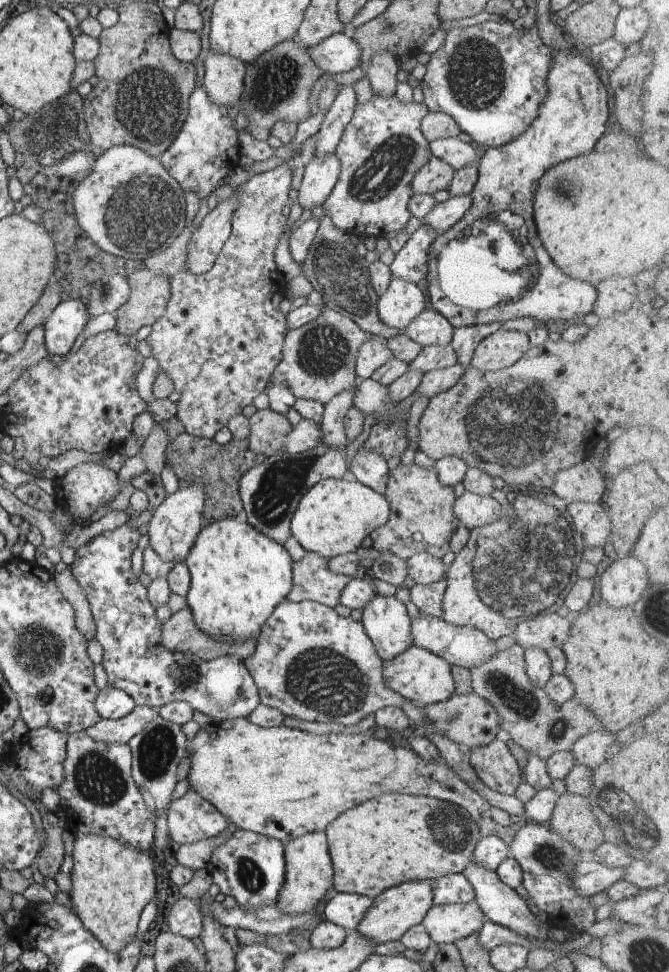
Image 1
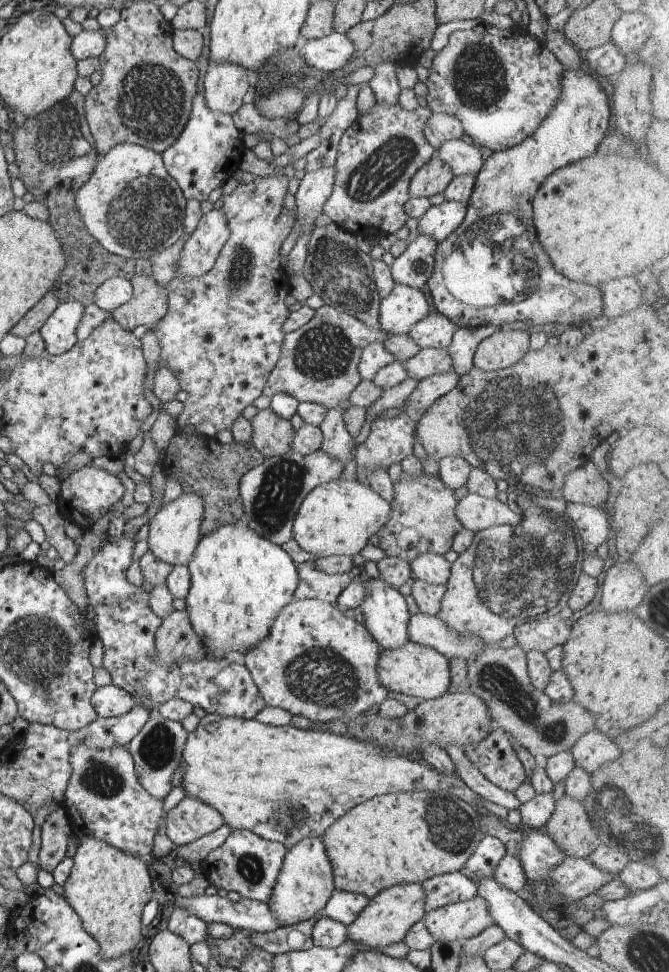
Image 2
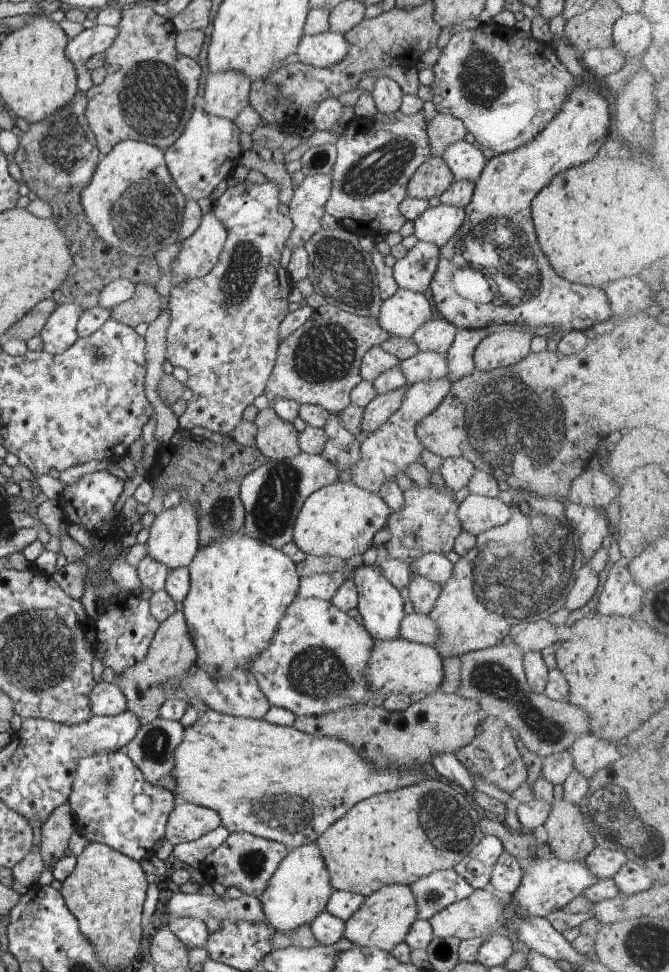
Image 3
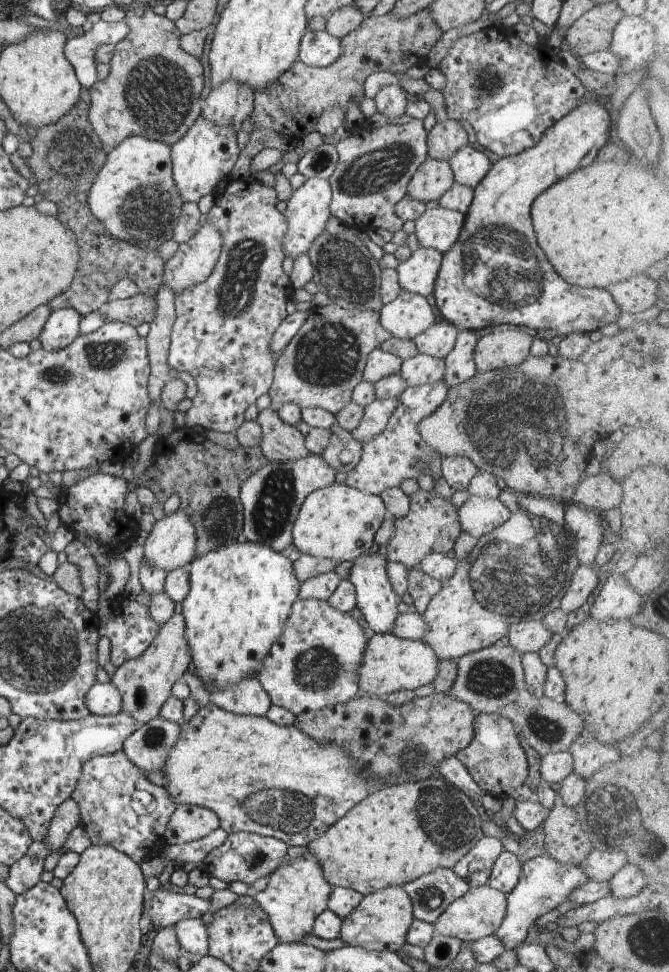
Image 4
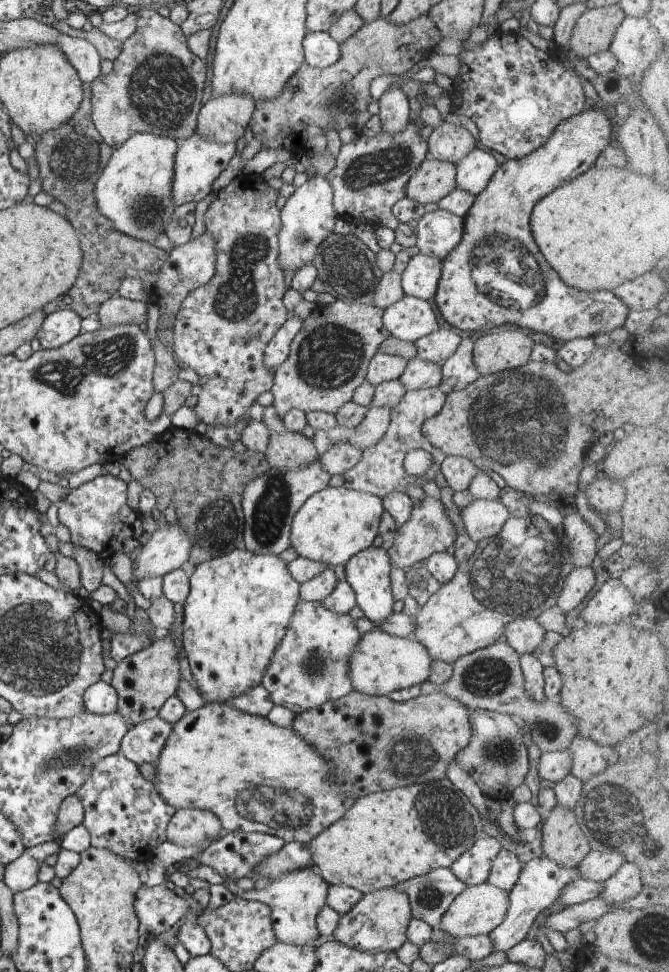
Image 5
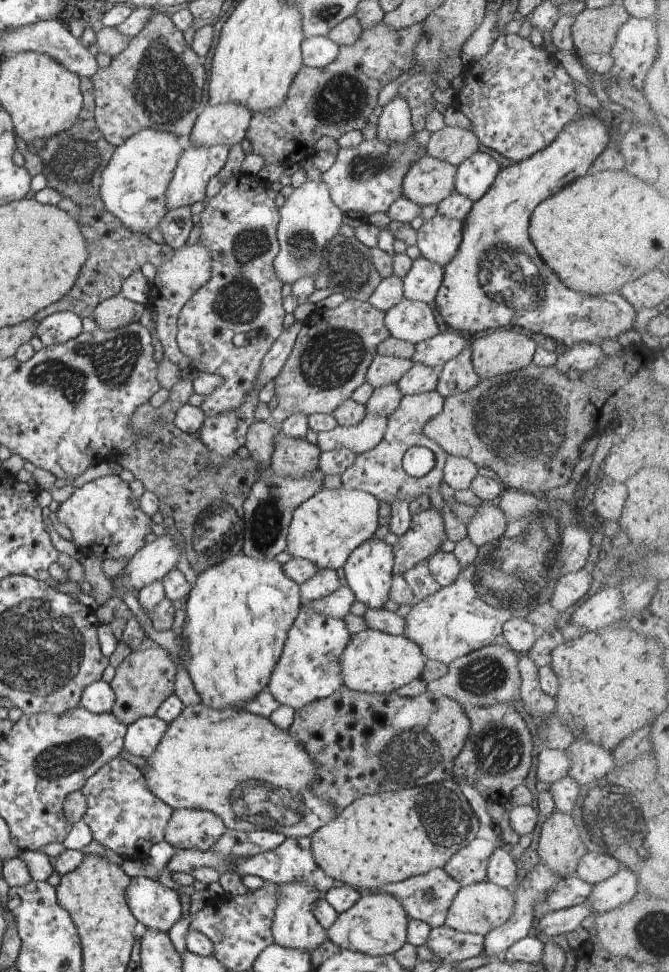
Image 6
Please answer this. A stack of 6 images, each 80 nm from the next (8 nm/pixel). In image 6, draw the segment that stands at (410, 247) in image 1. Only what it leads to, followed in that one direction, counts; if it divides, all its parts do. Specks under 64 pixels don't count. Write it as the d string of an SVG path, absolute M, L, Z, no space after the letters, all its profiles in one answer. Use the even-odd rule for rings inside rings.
M424 257L413 260L408 274L403 278L403 296L428 304L434 302L443 279L443 267Z

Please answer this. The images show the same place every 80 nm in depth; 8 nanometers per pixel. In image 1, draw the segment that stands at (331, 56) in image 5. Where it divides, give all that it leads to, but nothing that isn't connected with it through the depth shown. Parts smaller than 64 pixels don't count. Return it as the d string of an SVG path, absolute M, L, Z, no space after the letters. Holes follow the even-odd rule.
M349 31L336 33L329 36L319 45L306 48L309 57L319 66L322 72L339 73L348 72L356 66L361 66L361 48L359 44L350 37Z

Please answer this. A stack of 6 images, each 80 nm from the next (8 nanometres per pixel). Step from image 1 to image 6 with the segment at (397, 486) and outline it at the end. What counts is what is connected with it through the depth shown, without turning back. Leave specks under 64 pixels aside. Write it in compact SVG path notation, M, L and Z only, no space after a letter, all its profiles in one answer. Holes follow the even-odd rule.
M430 508L428 511L412 512L408 532L393 546L393 576L406 574L418 563L428 560L438 552L445 534L444 519Z

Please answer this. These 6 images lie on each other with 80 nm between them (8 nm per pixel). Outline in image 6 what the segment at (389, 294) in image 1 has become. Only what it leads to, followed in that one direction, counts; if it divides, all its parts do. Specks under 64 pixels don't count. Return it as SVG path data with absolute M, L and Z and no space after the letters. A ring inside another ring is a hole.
M406 298L385 312L385 325L392 337L415 345L440 333L428 303Z

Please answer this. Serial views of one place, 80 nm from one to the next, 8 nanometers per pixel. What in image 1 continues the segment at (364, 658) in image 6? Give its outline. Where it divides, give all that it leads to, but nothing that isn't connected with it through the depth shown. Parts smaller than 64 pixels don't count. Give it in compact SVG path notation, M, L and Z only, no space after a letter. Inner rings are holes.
M410 645L402 654L383 661L383 677L388 688L414 703L427 705L449 699L455 692L452 665L434 651Z

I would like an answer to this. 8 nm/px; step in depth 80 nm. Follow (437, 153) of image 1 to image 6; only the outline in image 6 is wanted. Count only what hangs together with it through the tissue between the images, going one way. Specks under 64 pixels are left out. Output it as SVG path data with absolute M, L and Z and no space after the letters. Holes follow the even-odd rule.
M476 151L457 166L455 191L476 202L492 186L500 167L486 152Z

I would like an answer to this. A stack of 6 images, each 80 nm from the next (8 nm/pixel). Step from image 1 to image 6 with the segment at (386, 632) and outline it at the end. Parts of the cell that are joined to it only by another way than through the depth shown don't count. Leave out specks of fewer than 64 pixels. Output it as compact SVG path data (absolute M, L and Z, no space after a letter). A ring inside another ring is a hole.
M372 537L355 548L343 568L346 580L353 590L356 600L366 604L368 609L384 609L384 603L390 599L389 592L394 577L393 566L393 546L388 545L384 539Z

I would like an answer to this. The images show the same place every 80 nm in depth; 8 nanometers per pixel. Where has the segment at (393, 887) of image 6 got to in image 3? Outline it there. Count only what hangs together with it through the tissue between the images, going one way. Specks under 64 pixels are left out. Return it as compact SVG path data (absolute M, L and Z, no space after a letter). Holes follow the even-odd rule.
M454 869L436 871L409 885L417 902L417 918L429 921L449 904L473 893L473 886Z

